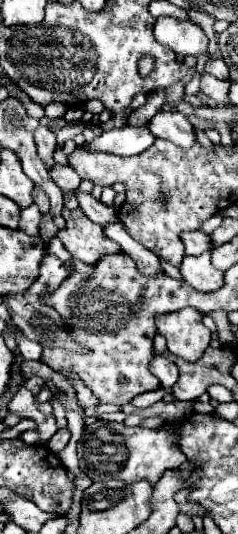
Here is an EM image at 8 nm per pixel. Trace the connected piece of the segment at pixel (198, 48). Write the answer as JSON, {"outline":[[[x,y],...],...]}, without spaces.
{"outline":[[[170,16],[156,18],[154,36],[160,44],[168,46],[182,56],[200,56],[208,50],[208,38],[204,30],[190,20],[176,20]]]}

